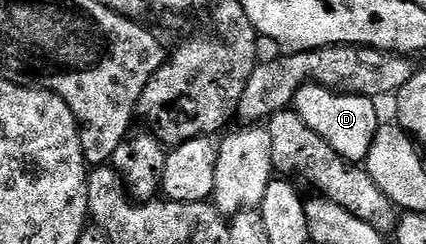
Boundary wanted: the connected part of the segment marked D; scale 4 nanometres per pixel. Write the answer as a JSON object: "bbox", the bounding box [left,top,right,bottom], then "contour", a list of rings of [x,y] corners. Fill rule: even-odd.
{"bbox":[291,83,379,164],"contour":[[[305,83],[294,93],[291,102],[292,110],[300,117],[335,153],[339,153],[346,161],[354,164],[364,164],[367,153],[371,147],[371,141],[375,139],[375,133],[379,126],[377,119],[378,105],[367,96],[341,94],[337,91],[329,91],[318,84]]]}

